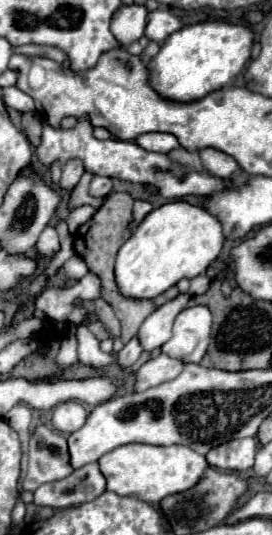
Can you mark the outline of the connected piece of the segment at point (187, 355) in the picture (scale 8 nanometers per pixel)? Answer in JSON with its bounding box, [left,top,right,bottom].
[161,306,211,364]

